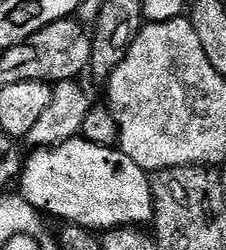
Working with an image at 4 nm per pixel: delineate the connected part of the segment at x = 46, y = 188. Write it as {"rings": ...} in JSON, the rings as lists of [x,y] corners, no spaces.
{"rings":[[[76,136],[56,146],[40,146],[30,153],[26,155],[17,186],[23,189],[20,190],[21,197],[40,214],[52,214],[53,217],[60,218],[60,223],[83,226],[92,232],[117,230],[121,226],[143,228],[154,219],[155,209],[148,171],[133,164],[133,160],[129,160],[129,156],[125,156],[122,150],[86,142],[82,136]]]}

